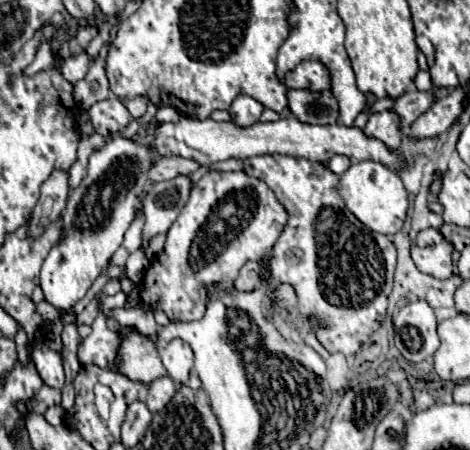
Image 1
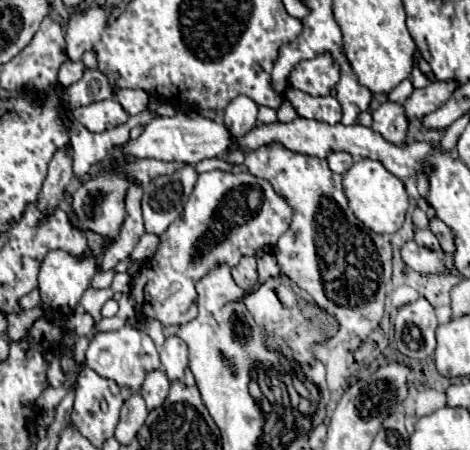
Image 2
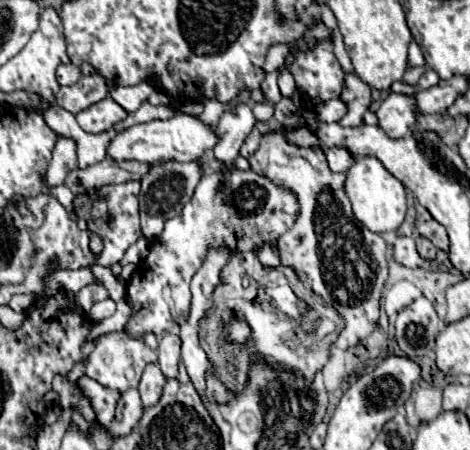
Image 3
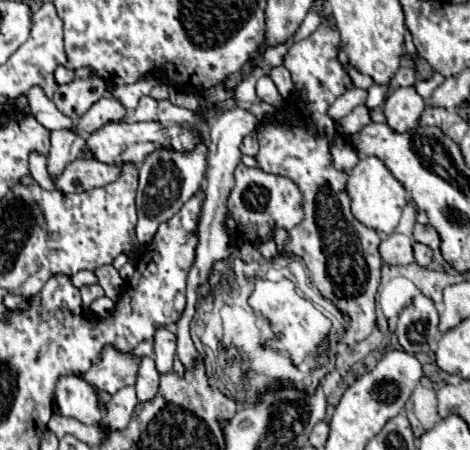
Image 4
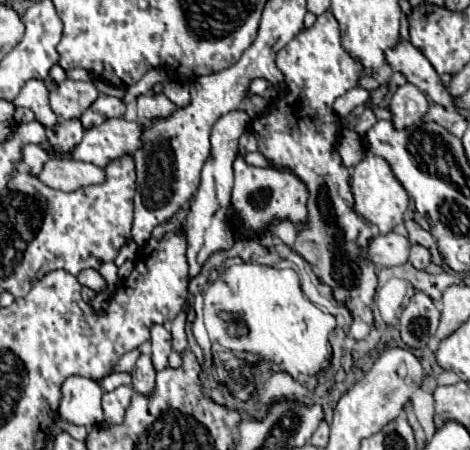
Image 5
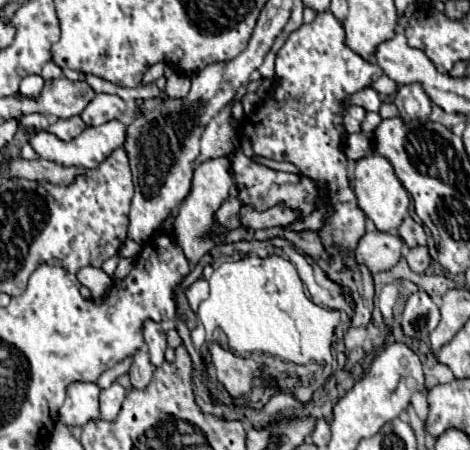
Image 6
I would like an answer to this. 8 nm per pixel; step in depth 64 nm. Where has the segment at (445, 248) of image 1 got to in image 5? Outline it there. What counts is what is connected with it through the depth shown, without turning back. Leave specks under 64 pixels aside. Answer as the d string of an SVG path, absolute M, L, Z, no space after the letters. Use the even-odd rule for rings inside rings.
M390 232L390 234L372 236L366 246L366 256L374 266L390 268L404 264L408 260L408 250L410 250L408 238Z

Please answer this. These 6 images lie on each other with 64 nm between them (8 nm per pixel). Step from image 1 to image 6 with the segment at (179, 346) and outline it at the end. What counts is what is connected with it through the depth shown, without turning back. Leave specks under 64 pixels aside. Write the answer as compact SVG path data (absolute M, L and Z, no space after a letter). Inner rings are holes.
M154 320L144 322L144 342L148 346L150 362L154 366L162 364L164 362L164 350L166 350L166 334L158 322L154 322Z

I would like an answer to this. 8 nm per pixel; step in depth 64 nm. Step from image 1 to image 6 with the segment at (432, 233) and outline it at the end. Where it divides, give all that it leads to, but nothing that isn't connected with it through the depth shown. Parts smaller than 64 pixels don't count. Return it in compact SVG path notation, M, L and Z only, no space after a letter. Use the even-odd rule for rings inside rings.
M404 246L402 254L404 254L404 258L408 260L408 266L410 266L416 274L424 274L426 268L430 266L430 254L428 254L428 248L426 248L426 246L414 246L414 248Z

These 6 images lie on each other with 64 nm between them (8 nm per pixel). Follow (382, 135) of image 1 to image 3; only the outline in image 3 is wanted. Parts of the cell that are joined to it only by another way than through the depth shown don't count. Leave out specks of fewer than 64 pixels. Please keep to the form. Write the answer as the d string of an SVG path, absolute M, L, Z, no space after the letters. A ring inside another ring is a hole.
M390 92L390 96L376 110L376 116L388 136L392 138L406 136L416 126L416 116L418 116L416 96Z

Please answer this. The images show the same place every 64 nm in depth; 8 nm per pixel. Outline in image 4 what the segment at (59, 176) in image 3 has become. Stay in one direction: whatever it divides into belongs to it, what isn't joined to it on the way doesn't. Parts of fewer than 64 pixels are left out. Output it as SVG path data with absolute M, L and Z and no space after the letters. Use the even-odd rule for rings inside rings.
M52 130L50 132L50 154L48 154L48 172L56 176L64 164L76 160L80 156L80 148L84 148L84 136L76 130Z

